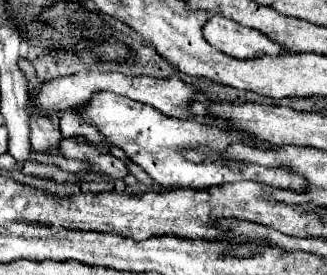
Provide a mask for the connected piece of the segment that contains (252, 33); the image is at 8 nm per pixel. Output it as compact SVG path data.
M213 16L203 28L203 36L213 48L239 60L259 58L265 54L283 54L283 48L259 30L239 26L237 22L223 16Z

